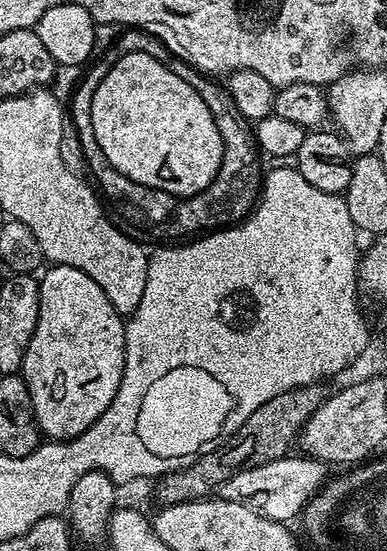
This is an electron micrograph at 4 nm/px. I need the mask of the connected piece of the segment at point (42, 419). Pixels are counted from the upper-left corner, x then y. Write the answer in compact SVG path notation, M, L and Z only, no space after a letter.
M74 266L49 267L39 277L39 282L38 326L34 326L34 338L30 338L30 346L26 346L22 375L34 402L36 425L49 441L63 442L94 426L110 402L114 402L114 394L118 394L124 377L126 324L114 310L110 298L102 294L102 286L98 286L94 278L82 274L82 270L74 270Z

